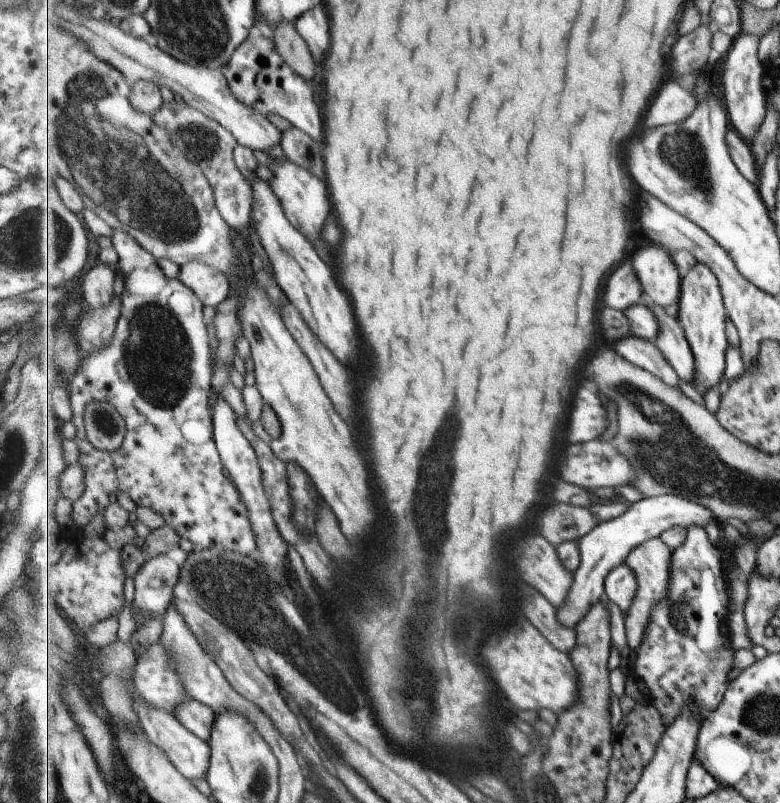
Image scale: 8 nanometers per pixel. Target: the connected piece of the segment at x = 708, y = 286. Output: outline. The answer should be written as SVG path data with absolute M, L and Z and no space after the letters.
M700 263L684 279L678 319L686 331L697 360L695 384L706 391L718 386L724 377L726 378L729 370L731 346L726 334L728 317L729 312L721 280L710 265Z

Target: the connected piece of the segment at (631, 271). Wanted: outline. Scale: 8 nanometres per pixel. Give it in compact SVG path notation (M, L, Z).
M632 264L620 266L620 272L616 270L614 276L610 276L608 282L608 304L616 310L626 310L631 306L643 302L643 284Z

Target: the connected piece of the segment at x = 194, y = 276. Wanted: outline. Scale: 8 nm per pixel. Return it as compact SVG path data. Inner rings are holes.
M192 261L182 266L179 276L186 286L194 289L205 305L215 309L232 294L231 278L214 265L202 261Z

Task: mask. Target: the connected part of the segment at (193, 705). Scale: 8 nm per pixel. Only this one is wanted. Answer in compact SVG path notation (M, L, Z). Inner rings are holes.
M188 699L175 708L175 715L194 734L205 741L211 741L213 726L217 721L217 712L214 708L198 699Z

